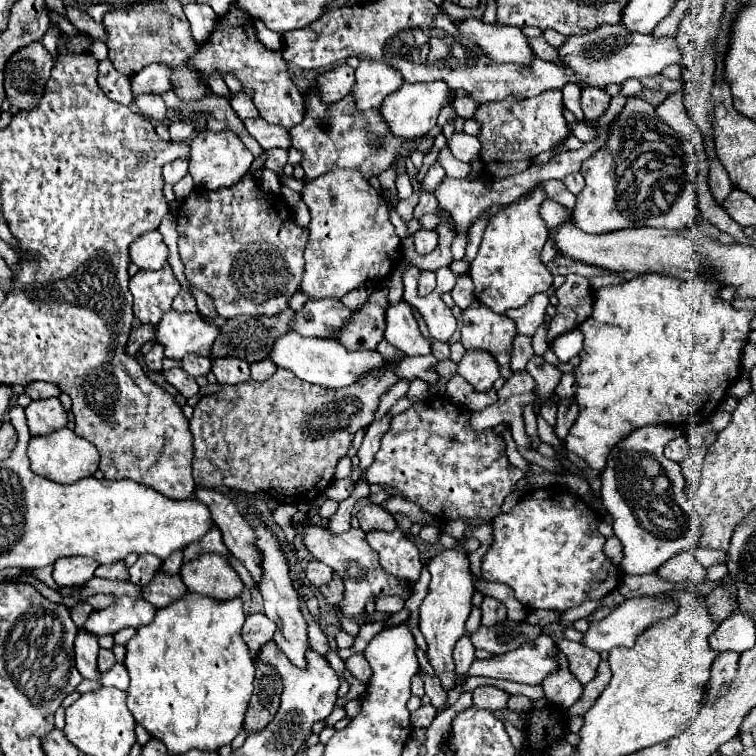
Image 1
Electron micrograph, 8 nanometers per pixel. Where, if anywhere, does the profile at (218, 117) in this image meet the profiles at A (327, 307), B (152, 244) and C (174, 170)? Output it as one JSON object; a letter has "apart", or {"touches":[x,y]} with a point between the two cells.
{"A":"apart","B":"apart","C":"apart"}

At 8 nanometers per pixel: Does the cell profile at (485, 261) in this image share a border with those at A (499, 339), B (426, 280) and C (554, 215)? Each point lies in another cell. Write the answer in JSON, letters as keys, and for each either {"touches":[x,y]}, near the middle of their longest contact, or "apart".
{"A":{"touches":[488,307]},"B":"apart","C":{"touches":[540,215]}}

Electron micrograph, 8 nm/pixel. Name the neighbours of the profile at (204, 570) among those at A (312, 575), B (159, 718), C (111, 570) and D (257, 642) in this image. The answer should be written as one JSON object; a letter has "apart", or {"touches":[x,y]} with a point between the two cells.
{"A":"apart","B":{"touches":[211,596]},"C":"apart","D":"apart"}

